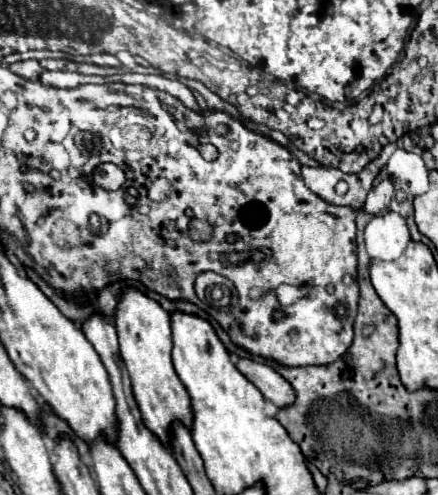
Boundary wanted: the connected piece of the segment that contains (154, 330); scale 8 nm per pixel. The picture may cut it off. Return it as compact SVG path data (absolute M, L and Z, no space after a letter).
M125 287L119 295L115 309L115 327L119 335L119 353L131 377L133 395L141 409L145 425L163 441L169 443L171 423L181 419L191 427L191 403L185 395L185 387L177 379L171 363L171 323L169 313L149 295L141 293L135 287Z

